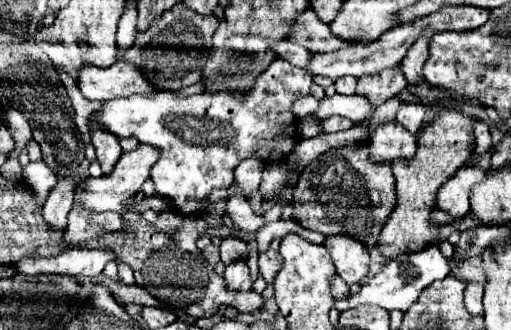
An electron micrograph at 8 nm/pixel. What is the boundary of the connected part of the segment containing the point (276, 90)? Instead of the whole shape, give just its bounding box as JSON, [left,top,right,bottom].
[94,57,312,215]

